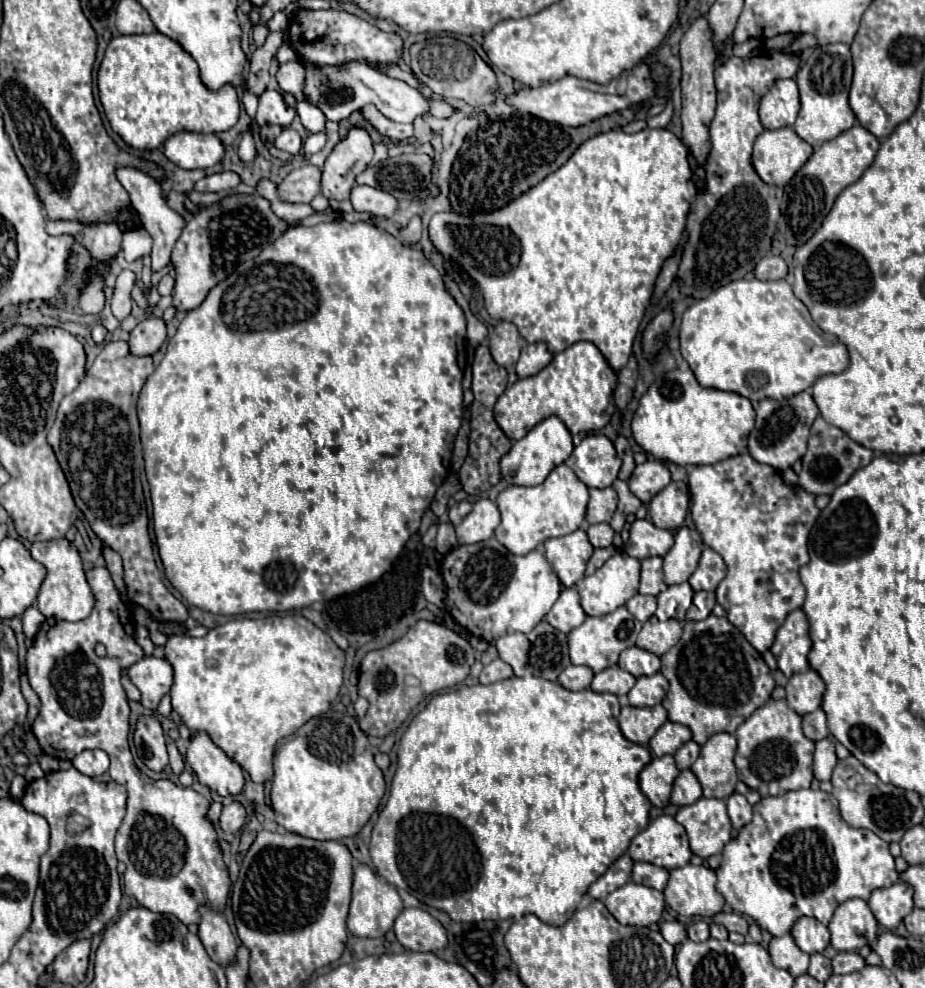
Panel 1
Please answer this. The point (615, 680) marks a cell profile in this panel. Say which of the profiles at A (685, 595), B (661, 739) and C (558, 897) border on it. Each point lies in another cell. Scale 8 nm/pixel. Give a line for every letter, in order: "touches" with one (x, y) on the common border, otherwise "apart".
A: apart
B: apart
C: touches (606, 692)

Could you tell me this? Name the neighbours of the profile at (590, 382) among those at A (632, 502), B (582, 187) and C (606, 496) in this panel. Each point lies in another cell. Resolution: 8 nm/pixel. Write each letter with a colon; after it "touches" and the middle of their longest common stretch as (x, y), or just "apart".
A: apart
B: touches (595, 347)
C: apart

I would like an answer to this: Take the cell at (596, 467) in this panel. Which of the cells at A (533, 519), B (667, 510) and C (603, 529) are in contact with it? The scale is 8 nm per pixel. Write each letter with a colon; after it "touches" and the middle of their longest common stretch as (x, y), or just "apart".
A: touches (576, 476)
B: apart
C: apart

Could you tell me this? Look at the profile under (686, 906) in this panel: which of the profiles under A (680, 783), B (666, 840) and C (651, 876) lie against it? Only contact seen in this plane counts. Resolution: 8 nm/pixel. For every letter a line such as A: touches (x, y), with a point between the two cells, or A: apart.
A: apart
B: touches (679, 867)
C: touches (667, 880)

